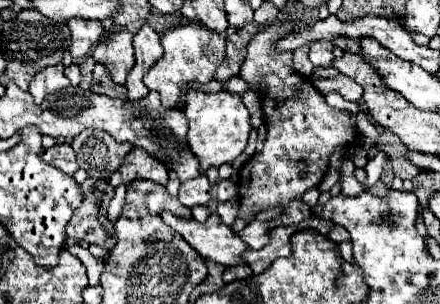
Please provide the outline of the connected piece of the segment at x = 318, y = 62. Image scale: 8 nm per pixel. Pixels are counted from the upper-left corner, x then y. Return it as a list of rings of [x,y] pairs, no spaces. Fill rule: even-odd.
[[[315,41],[309,47],[309,59],[315,67],[329,67],[333,61],[333,43],[331,41]]]

